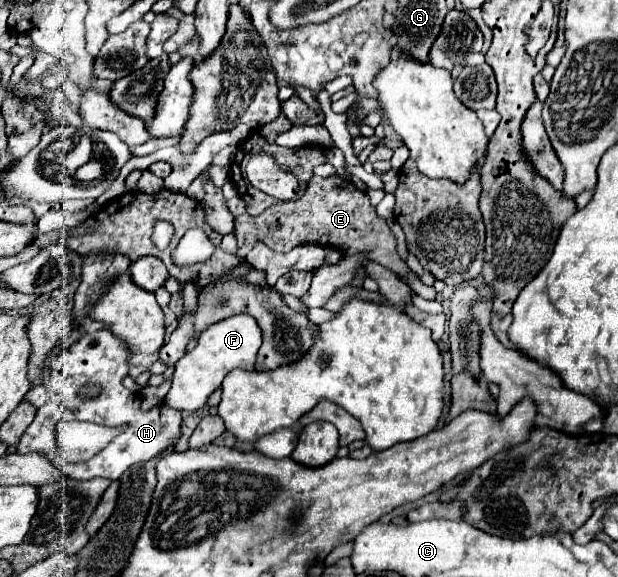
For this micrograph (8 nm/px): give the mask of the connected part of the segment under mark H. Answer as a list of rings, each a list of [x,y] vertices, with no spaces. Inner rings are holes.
[[[99,330],[93,334],[85,334],[81,340],[77,340],[73,346],[63,350],[51,363],[51,398],[37,410],[35,420],[29,424],[25,434],[21,436],[17,444],[17,452],[41,452],[45,458],[49,458],[55,466],[61,468],[65,478],[75,480],[91,480],[97,476],[119,480],[123,472],[139,462],[147,462],[155,458],[159,452],[167,450],[169,446],[177,444],[181,436],[181,420],[183,414],[179,410],[173,410],[165,406],[165,416],[161,416],[161,408],[151,408],[149,412],[141,410],[141,396],[127,390],[121,380],[129,372],[127,362],[127,348],[125,342],[119,340],[109,330]],[[83,386],[99,386],[101,394],[93,400],[81,400],[77,396],[77,390]],[[59,420],[88,421],[111,428],[125,426],[125,440],[111,440],[107,448],[103,448],[97,456],[93,456],[89,462],[83,464],[67,464],[59,452],[55,442],[55,426]]]

